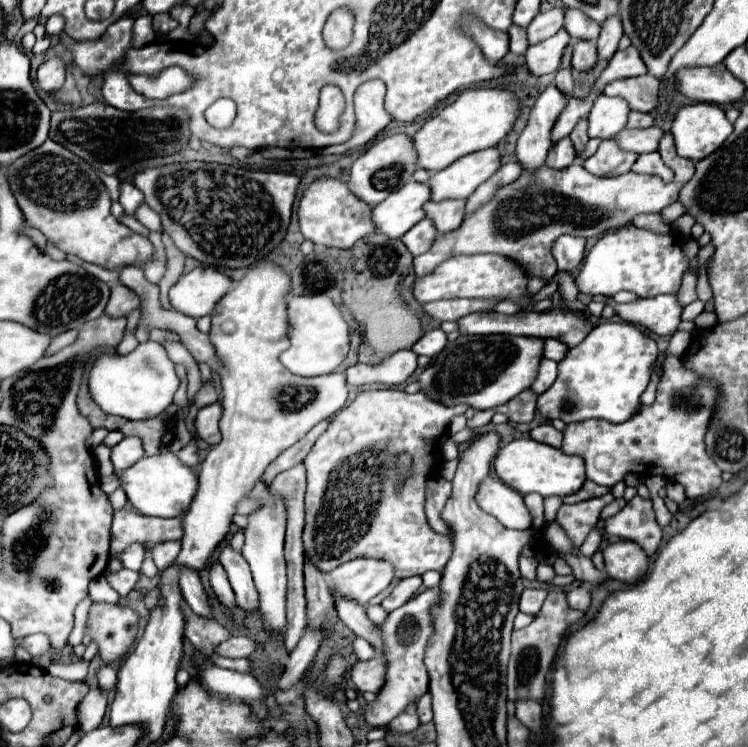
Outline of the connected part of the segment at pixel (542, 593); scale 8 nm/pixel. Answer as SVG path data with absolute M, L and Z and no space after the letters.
M526 589L520 597L520 611L536 615L540 611L546 595L548 595L546 589Z

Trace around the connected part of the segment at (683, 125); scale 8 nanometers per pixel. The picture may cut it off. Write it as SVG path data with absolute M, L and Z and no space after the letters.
M694 103L676 113L672 135L680 157L700 161L714 153L732 133L732 123L718 105Z

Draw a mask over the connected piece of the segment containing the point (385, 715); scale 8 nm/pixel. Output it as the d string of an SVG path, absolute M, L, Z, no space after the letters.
M438 587L422 591L402 607L390 611L386 621L378 625L384 643L382 657L386 659L386 683L380 687L380 693L376 693L376 699L364 707L364 719L370 727L386 727L408 707L408 703L418 701L420 695L428 691L428 671L424 667L424 649L428 637L432 635L432 619L428 609L438 599L438 593Z

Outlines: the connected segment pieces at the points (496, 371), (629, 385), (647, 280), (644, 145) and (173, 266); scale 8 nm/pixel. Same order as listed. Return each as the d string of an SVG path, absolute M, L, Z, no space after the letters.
M460 335L448 343L430 367L420 375L422 391L444 405L466 403L474 409L494 409L508 403L520 391L530 389L544 357L544 339L512 335Z
M602 323L558 363L558 379L538 397L538 413L548 421L562 419L564 423L584 419L626 421L640 405L640 395L650 383L650 367L656 357L656 341L638 327L630 323Z
M632 223L604 233L582 261L576 287L590 295L616 295L618 291L632 291L638 297L656 297L662 293L676 295L682 275L688 269L688 257L682 251L680 239L674 233L660 235Z
M652 125L648 129L640 129L640 131L632 131L632 129L624 129L620 131L620 135L614 135L616 143L620 143L620 149L624 151L634 151L634 153L650 153L658 149L658 141L662 137L662 129Z
M162 233L162 243L164 243L164 249L166 249L166 273L164 277L158 281L158 287L160 287L160 301L162 301L162 307L170 307L170 301L168 301L168 289L178 281L178 277L182 275L182 269L184 269L184 253L172 243L172 239Z

